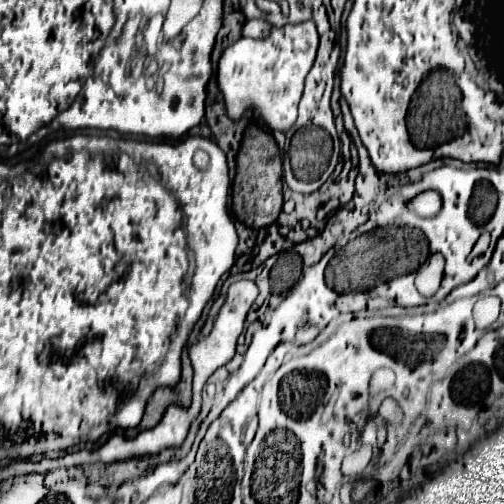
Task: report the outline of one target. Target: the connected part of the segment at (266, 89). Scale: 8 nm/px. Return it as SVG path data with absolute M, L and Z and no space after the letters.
M312 20L301 24L287 24L283 28L273 28L264 40L239 38L235 44L223 50L217 62L217 86L225 100L225 112L231 122L239 122L245 116L257 114L261 124L269 132L287 132L297 120L297 106L303 94L305 76L309 74L319 46L319 35Z

